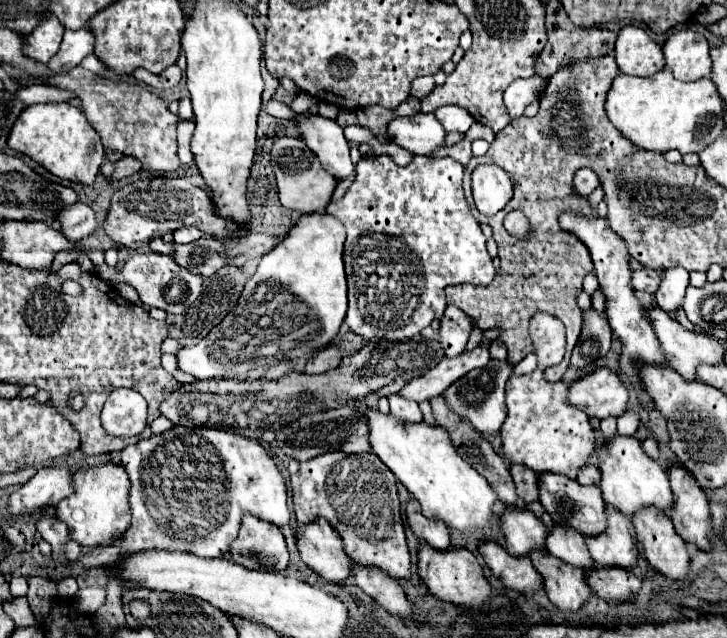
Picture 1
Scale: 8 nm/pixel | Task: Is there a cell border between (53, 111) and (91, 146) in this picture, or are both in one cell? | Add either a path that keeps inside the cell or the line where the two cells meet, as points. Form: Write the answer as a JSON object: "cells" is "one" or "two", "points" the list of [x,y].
{"cells":"one","points":[[67,123],[76,127]]}

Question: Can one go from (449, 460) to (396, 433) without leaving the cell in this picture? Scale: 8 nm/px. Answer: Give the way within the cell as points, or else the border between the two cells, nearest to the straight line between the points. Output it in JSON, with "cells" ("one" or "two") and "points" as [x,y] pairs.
{"cells":"one","points":[[431,465]]}

